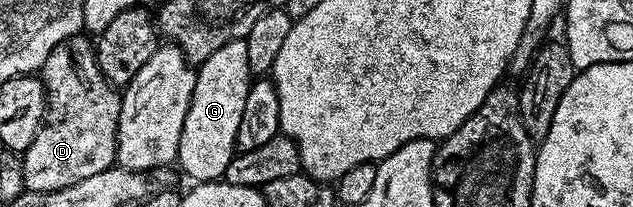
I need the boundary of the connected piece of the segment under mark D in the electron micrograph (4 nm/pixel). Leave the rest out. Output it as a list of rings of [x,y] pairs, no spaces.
[[[74,37],[68,43],[59,44],[41,67],[39,78],[45,85],[45,119],[41,122],[35,141],[31,141],[21,159],[25,190],[64,189],[114,166],[121,95],[113,92],[116,90],[102,77],[101,70],[97,68],[97,57],[90,40],[85,37]]]

